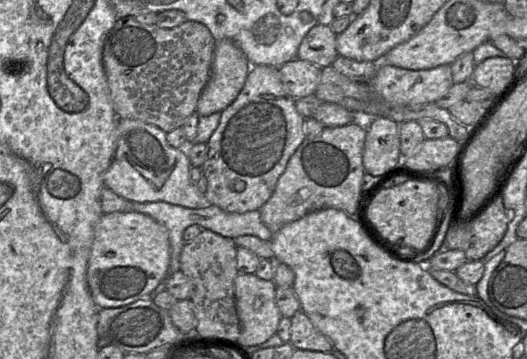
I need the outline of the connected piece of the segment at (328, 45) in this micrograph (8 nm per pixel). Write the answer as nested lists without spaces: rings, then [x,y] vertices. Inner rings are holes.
[[[317,24],[303,38],[297,59],[310,62],[320,68],[330,66],[338,57],[337,35],[330,25]]]

